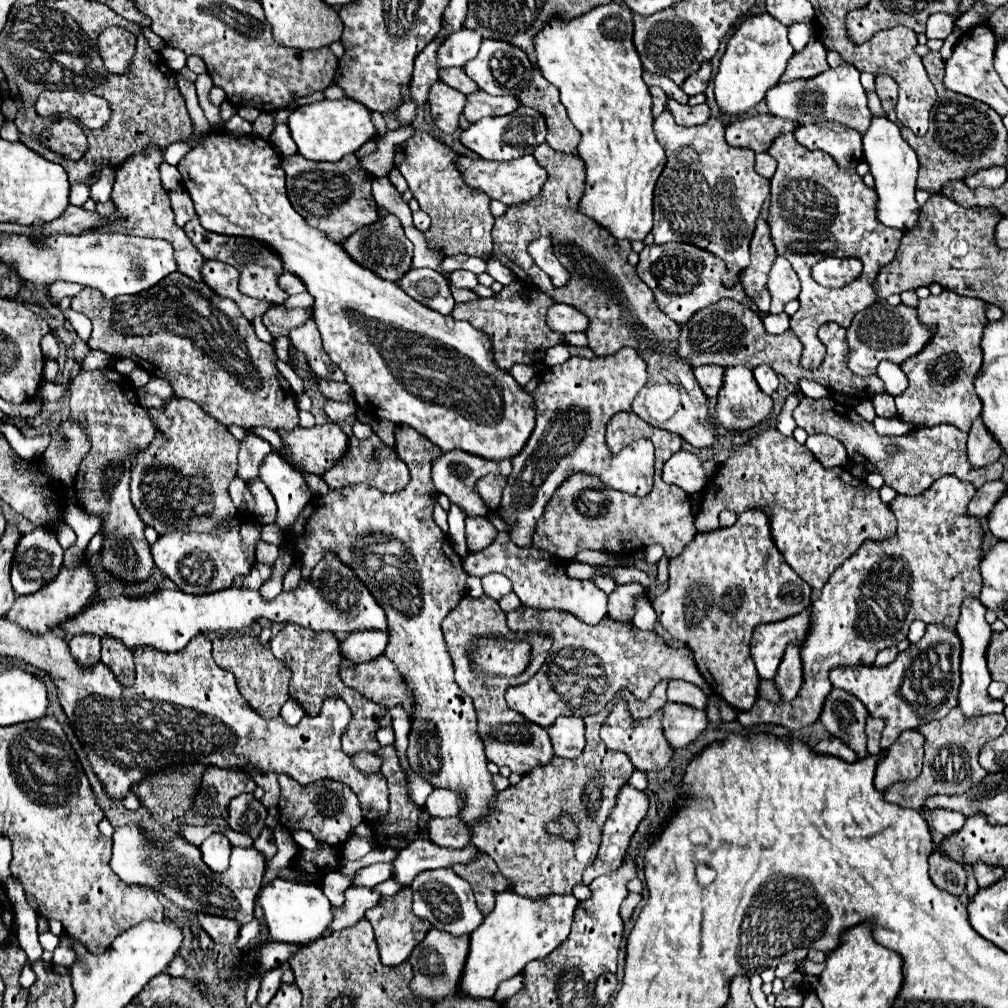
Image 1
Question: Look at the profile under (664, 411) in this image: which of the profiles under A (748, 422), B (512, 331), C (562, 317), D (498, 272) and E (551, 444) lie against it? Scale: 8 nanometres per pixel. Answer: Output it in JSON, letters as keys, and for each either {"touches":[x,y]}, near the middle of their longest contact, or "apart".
{"A":{"touches":[713,425]},"B":{"touches":[538,288]},"C":{"touches":[578,310]},"D":{"touches":[506,266]},"E":{"touches":[643,359]}}

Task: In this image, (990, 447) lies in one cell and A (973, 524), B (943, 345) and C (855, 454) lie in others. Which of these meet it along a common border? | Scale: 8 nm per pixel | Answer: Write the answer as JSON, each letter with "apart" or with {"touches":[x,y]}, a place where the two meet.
{"A":"apart","B":{"touches":[972,423]},"C":{"touches":[968,457]}}

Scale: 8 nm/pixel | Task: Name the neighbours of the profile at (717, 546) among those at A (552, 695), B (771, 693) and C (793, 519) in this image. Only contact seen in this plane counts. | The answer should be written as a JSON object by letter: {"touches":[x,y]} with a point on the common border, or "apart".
{"A":{"touches":[697,666]},"B":{"touches":[757,689]},"C":{"touches":[779,549]}}

